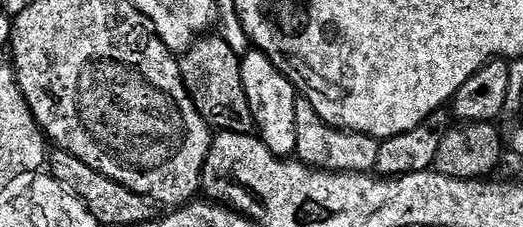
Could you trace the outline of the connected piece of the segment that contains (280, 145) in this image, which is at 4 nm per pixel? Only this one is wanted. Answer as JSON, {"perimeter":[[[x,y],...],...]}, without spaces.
{"perimeter":[[[254,49],[248,50],[248,55],[245,54],[241,59],[241,81],[245,85],[245,97],[249,99],[249,109],[253,113],[253,117],[255,118],[255,125],[257,128],[258,138],[263,140],[264,145],[269,148],[273,152],[273,154],[278,155],[280,157],[291,157],[295,155],[295,146],[297,145],[297,125],[295,124],[295,101],[297,98],[297,92],[295,90],[294,85],[292,85],[287,78],[283,76],[282,73],[274,66],[272,63],[263,56],[262,51],[256,51]]]}

